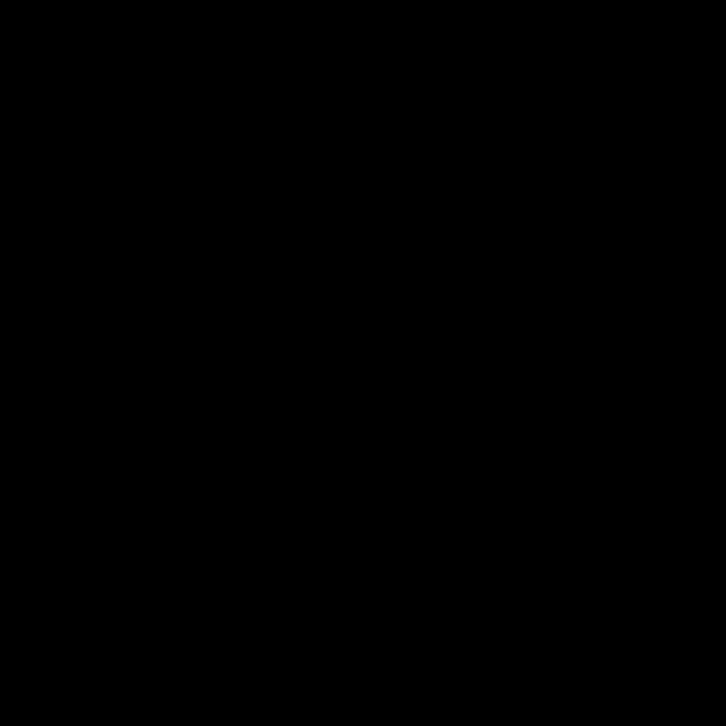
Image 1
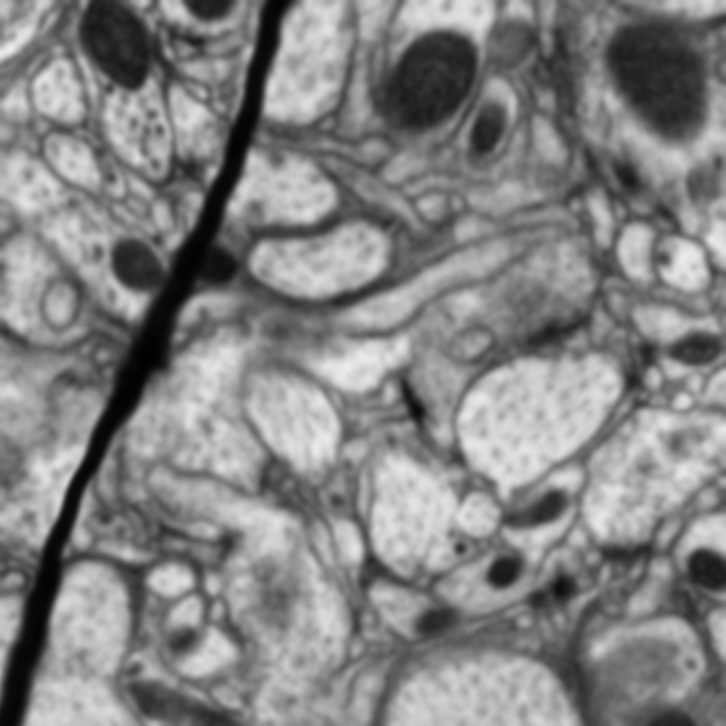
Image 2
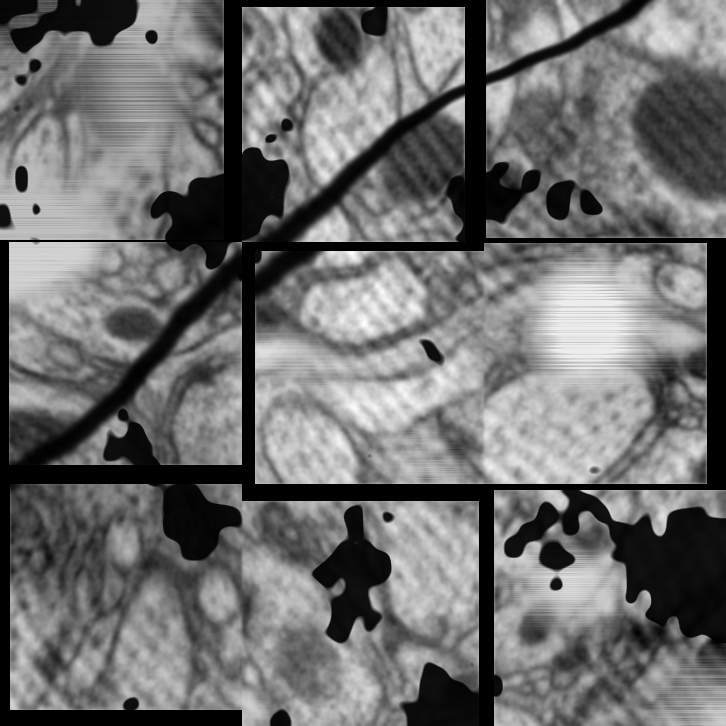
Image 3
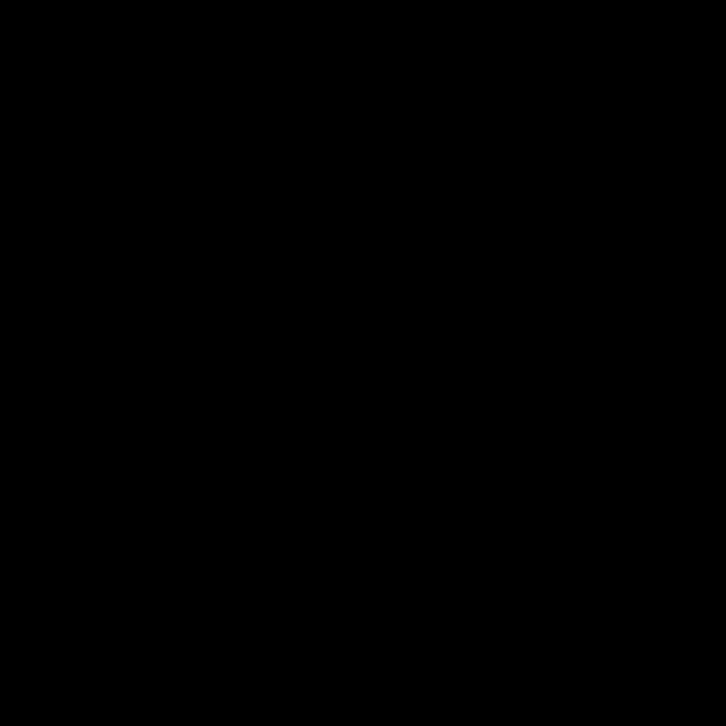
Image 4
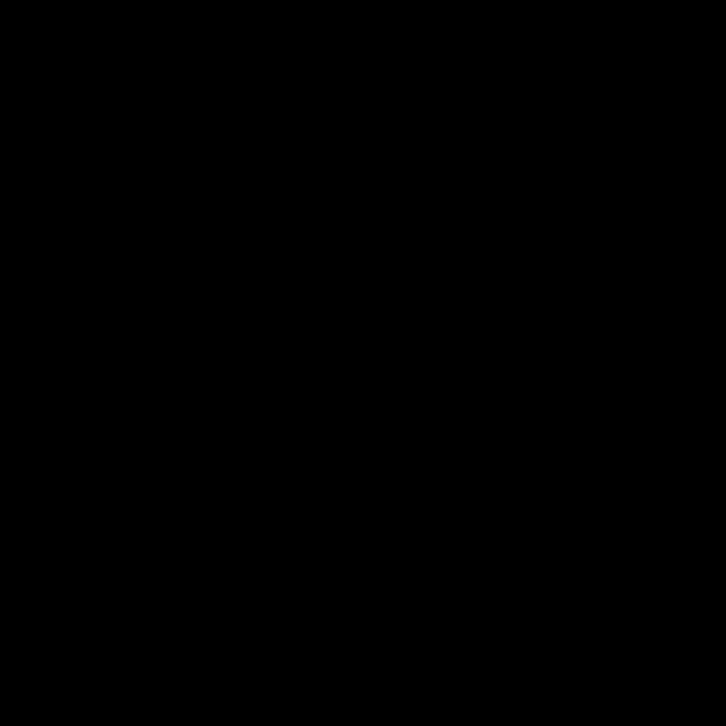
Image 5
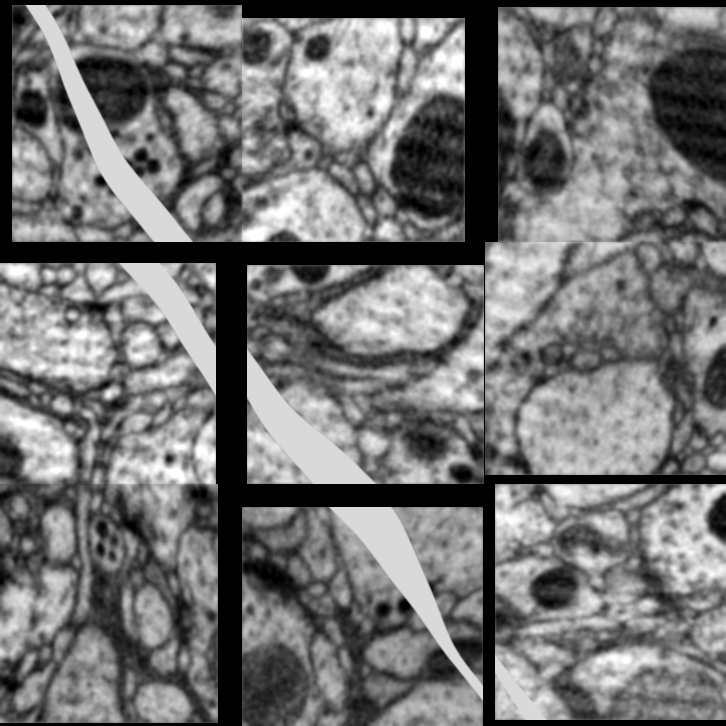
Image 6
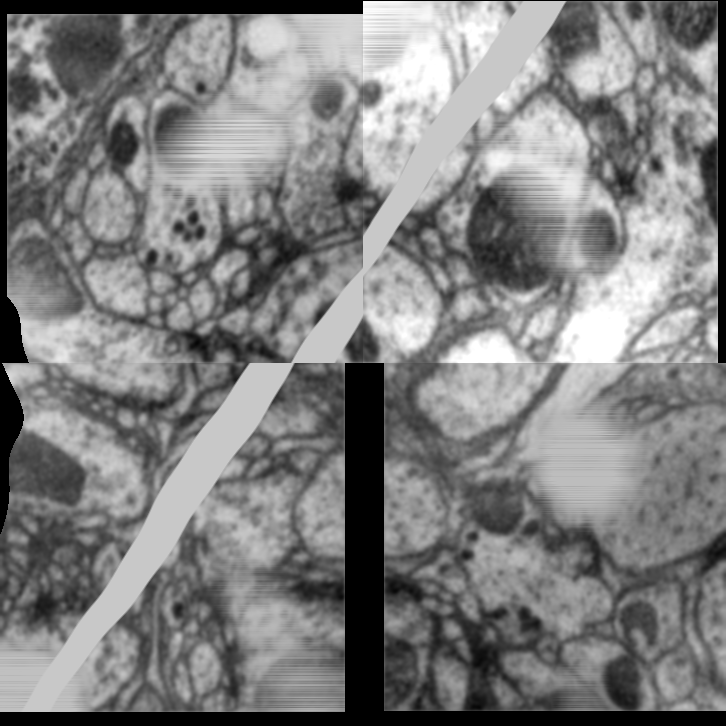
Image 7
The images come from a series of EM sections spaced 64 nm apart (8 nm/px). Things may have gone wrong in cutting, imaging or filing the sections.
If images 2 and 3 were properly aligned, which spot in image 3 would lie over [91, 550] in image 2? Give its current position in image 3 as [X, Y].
[156, 552]

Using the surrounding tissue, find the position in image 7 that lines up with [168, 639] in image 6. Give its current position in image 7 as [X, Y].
[218, 689]

